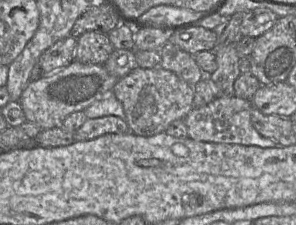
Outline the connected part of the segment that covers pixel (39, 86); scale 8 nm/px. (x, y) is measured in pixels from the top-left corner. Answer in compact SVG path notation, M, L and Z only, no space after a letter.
M73 61L52 74L44 74L37 81L30 81L19 102L27 121L36 123L43 129L61 127L69 114L86 109L93 102L112 92L118 80L106 70L103 64L84 64Z

